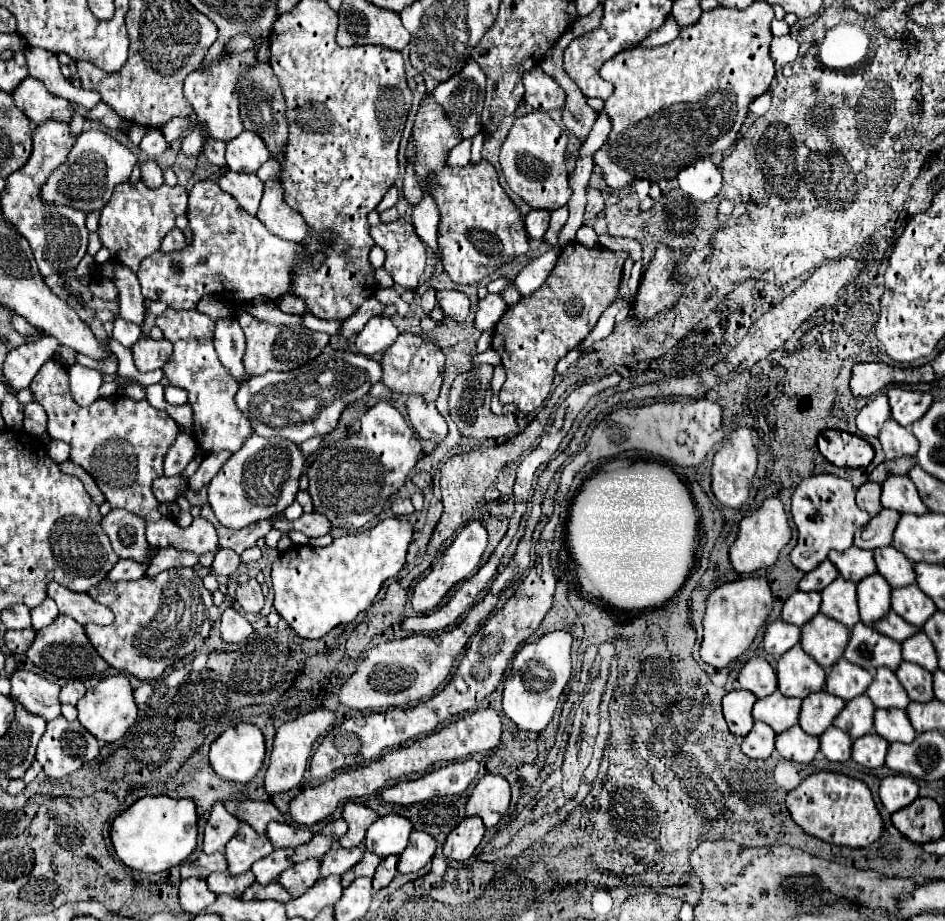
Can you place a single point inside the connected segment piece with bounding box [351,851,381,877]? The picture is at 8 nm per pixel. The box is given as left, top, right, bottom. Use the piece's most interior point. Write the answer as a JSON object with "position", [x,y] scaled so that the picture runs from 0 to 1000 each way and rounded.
{"position":[388,941]}

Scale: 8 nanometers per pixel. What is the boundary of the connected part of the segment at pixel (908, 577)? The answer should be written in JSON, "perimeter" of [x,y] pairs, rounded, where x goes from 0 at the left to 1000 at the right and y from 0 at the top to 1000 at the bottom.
{"perimeter":[[[947,594],[926,596],[926,611],[928,622],[934,624],[943,637],[956,637],[968,633],[966,611]]]}

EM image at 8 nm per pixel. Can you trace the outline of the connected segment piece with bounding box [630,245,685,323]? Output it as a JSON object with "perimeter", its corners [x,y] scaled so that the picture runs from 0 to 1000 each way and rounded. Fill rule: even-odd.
{"perimeter":[[[695,266],[689,288],[683,290],[673,321],[667,329],[674,351],[691,346],[693,342],[712,336],[723,320],[723,307],[714,305],[714,281],[706,266]]]}

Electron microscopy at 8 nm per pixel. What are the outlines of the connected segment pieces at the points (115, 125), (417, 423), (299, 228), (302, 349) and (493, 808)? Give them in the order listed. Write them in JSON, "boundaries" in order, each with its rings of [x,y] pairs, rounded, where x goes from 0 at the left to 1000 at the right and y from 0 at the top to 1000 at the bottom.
{"boundaries":[[[[109,112],[101,114],[101,116],[90,125],[90,129],[94,129],[94,131],[105,131],[107,136],[117,138],[117,140],[130,140],[130,138],[137,138],[137,136],[139,136],[139,131],[128,129],[115,114],[109,114]]],[[[431,431],[429,435],[433,461],[448,477],[467,481],[473,472],[473,457],[460,444],[460,438],[450,438],[448,431]]],[[[299,164],[289,166],[287,170],[295,175],[295,188],[291,192],[287,192],[285,197],[280,197],[280,207],[278,207],[274,229],[272,229],[272,238],[289,255],[304,260],[304,262],[319,264],[329,253],[329,249],[321,240],[321,236],[314,229],[310,229],[299,216],[299,201],[297,201],[297,186],[299,186],[299,177],[302,177]]],[[[251,340],[251,349],[259,362],[259,385],[257,385],[257,398],[263,407],[278,407],[283,403],[308,403],[314,401],[329,390],[338,388],[340,381],[348,372],[348,364],[327,359],[325,355],[310,355],[310,353],[287,353],[287,351],[276,351],[270,349],[261,340]]],[[[515,839],[501,855],[494,868],[492,883],[496,887],[507,885],[513,898],[524,898],[526,891],[537,883],[539,868],[541,868],[541,859],[537,846]]]]}

